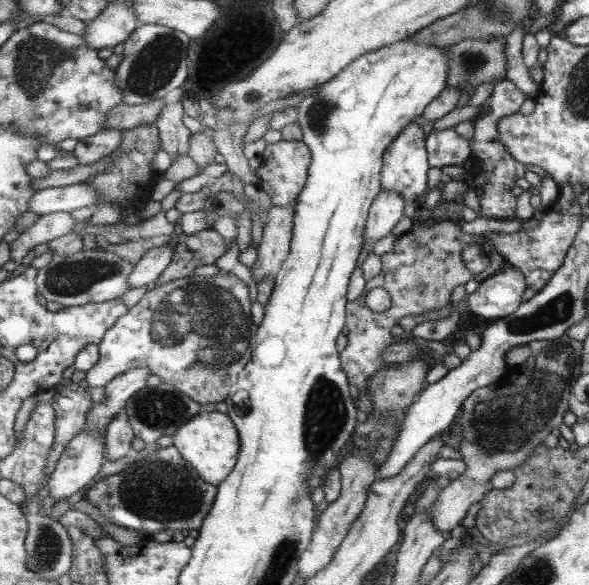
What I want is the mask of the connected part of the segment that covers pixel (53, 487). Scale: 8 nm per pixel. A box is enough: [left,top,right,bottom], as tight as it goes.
[47,428,106,501]

